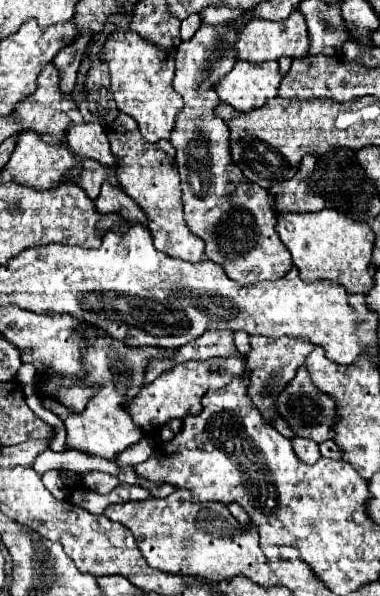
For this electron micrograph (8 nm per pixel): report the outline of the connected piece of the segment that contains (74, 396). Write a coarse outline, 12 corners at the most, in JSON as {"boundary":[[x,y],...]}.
{"boundary":[[60,388],[56,398],[82,412],[94,388]]}

